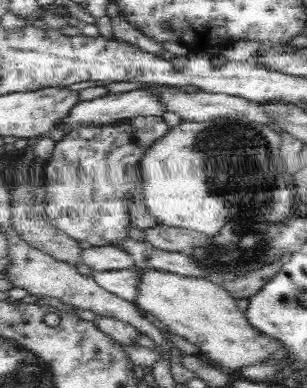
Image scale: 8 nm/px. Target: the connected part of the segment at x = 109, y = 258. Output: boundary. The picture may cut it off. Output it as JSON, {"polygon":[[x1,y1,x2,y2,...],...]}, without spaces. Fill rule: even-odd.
{"polygon":[[114,245,92,246,80,250,80,262,97,272,132,268,134,260]]}

